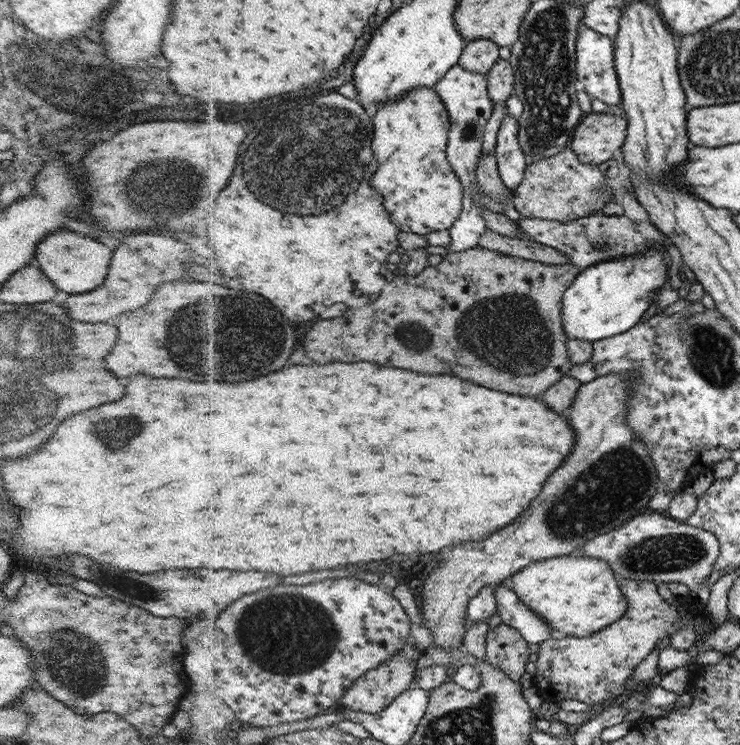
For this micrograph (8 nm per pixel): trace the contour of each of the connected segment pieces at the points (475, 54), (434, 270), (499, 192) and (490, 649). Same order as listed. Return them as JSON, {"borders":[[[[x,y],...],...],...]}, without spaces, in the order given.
{"borders":[[[[477,39],[465,44],[465,50],[458,64],[466,70],[487,74],[499,60],[499,46],[496,42],[489,39]]],[[[475,248],[450,253],[444,257],[438,266],[430,266],[422,275],[406,275],[400,279],[387,283],[378,296],[379,298],[363,308],[349,309],[342,317],[320,320],[307,333],[304,340],[304,351],[306,358],[314,358],[314,362],[328,364],[332,361],[344,361],[347,363],[376,362],[382,366],[402,366],[408,370],[418,370],[422,374],[454,374],[458,378],[470,378],[470,382],[482,382],[482,386],[490,386],[492,390],[502,390],[508,394],[522,394],[522,396],[538,397],[550,386],[561,381],[571,369],[573,360],[569,358],[568,338],[565,324],[563,322],[563,312],[561,302],[563,301],[566,289],[570,288],[574,280],[580,275],[580,268],[571,263],[556,265],[553,263],[534,262],[526,258],[504,255],[500,252]]],[[[490,152],[490,154],[481,153],[481,160],[477,164],[477,181],[482,192],[486,192],[486,195],[497,199],[498,202],[513,198],[513,191],[502,182],[499,175],[494,152]]],[[[500,623],[494,628],[489,628],[485,642],[485,659],[502,668],[514,681],[520,680],[528,658],[532,658],[528,642],[521,631],[517,627]]]]}

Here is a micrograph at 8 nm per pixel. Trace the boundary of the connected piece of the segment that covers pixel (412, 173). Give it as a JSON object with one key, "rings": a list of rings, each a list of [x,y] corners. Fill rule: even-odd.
{"rings":[[[422,86],[408,96],[386,102],[374,117],[376,137],[374,148],[382,170],[374,176],[374,188],[386,196],[386,208],[402,232],[422,234],[429,237],[436,231],[450,230],[464,208],[464,187],[453,163],[449,159],[450,131],[453,119],[442,94],[432,86]]]}

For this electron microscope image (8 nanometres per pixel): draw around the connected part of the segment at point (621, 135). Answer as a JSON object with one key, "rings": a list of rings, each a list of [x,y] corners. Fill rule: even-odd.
{"rings":[[[592,112],[574,130],[571,149],[586,164],[598,165],[612,159],[614,150],[624,144],[626,120],[611,113]]]}

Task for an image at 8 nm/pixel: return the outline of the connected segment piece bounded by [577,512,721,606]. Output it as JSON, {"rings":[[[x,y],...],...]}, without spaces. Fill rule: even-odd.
{"rings":[[[655,512],[634,517],[622,527],[590,538],[577,552],[580,557],[607,561],[623,579],[650,581],[659,585],[669,582],[683,584],[689,589],[687,595],[694,596],[706,606],[711,592],[706,580],[714,571],[714,562],[721,556],[721,541],[717,534],[709,530],[691,527]]]}

